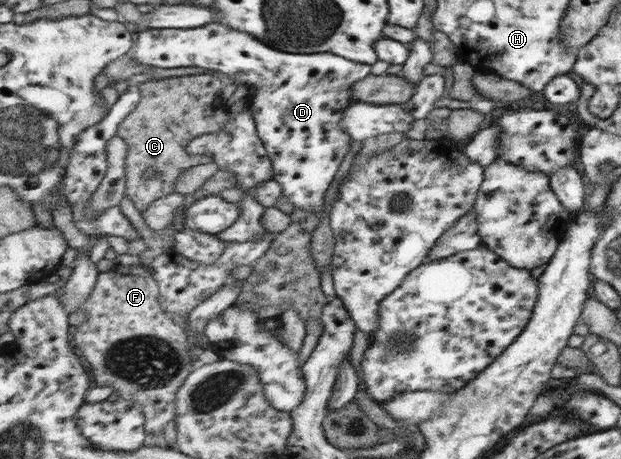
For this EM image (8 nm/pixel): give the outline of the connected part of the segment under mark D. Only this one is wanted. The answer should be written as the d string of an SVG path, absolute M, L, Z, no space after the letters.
M210 23L207 26L191 29L179 28L146 28L137 30L135 57L143 64L161 68L185 68L199 66L204 69L223 72L236 82L251 82L257 88L257 96L253 101L253 116L258 121L258 130L274 161L276 179L283 184L284 194L293 205L305 211L315 211L319 222L323 220L325 192L333 182L340 164L349 148L351 135L339 127L343 112L351 106L353 93L349 86L367 79L371 74L371 66L361 61L347 59L337 53L316 52L315 54L290 53L265 43L263 39L249 32L240 32L225 24Z

